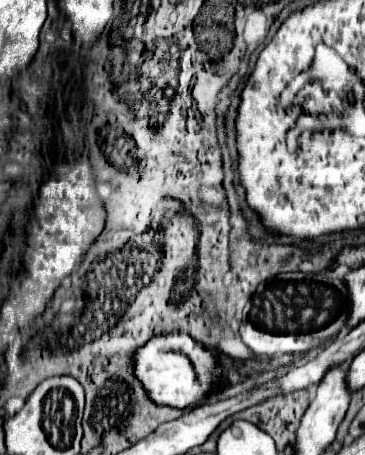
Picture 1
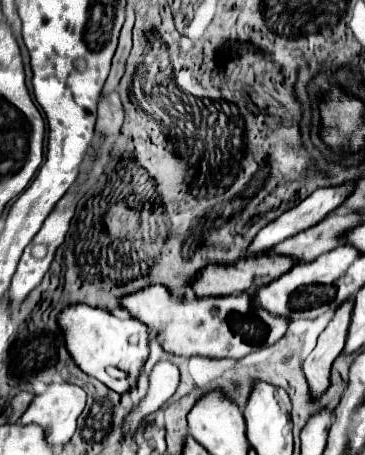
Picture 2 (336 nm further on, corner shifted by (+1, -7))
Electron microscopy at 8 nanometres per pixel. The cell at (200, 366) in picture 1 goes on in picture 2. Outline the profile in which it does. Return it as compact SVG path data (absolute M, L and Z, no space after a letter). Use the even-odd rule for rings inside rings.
M85 304L65 308L57 320L63 328L69 354L85 374L97 378L117 394L125 394L137 386L145 360L149 358L149 332L145 332L143 324L135 320L119 320L107 310Z

